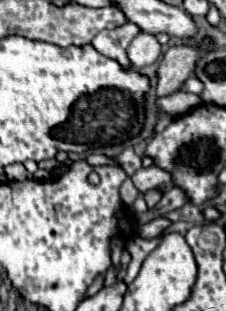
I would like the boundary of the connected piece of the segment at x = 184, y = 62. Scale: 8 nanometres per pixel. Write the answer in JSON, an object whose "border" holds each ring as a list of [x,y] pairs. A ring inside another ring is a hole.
{"border":[[[189,45],[183,47],[171,47],[165,55],[163,61],[159,63],[157,69],[157,85],[155,85],[155,93],[157,97],[165,97],[175,93],[181,83],[193,75],[193,67],[195,61],[199,59],[199,55],[203,55],[207,49],[193,49]]]}

